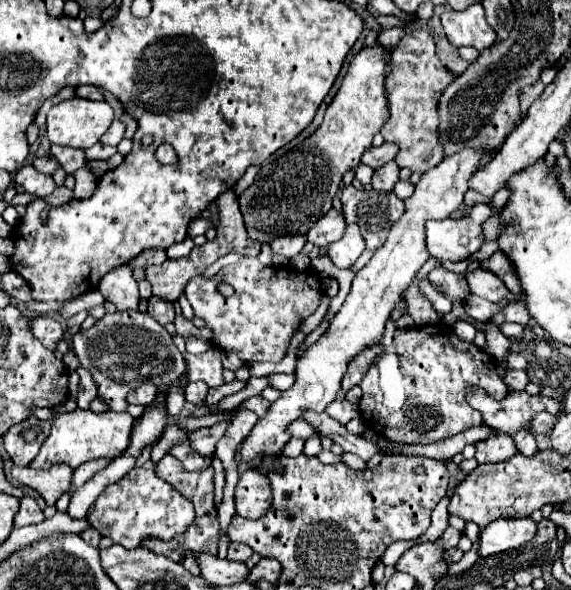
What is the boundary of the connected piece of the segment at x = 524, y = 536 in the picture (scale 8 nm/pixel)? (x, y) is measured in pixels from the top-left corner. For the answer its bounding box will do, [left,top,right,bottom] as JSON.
[481,517,537,557]

